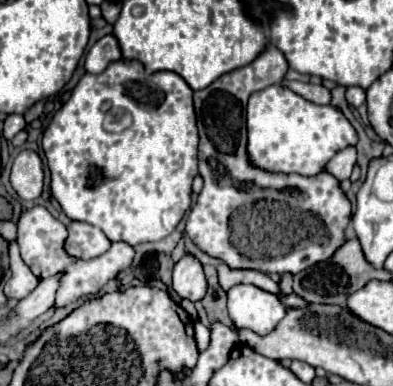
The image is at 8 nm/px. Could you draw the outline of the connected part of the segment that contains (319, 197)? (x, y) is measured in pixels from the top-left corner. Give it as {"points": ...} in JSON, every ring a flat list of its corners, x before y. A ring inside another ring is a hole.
{"points":[[268,44,262,54,238,68,238,70,232,70,224,76,220,76,216,82,212,82,208,88,204,90,198,90,194,92,194,108,196,108,196,116,198,116,198,132,200,132,200,146,198,146,198,174,202,176,204,180,204,188,202,192,198,194,198,200,194,204,194,208,190,210,190,216,188,216,188,222,186,222,186,234,190,236,190,240,206,254,212,254,216,258,220,258,222,262,228,264,228,268,236,268,236,270,258,270,258,272,264,272,264,274,298,274,310,266,314,266,316,262,322,262,322,260,328,260,342,244,344,244,344,230,350,222,350,214,352,214,352,208,350,208,350,202,346,198,346,194,340,190,340,184,338,180,332,176,332,174,318,174,318,176,298,176,298,174,274,174,274,172,266,172,266,170,260,170,260,168,254,168,250,162,248,162,248,152,246,152,246,104,248,104,248,98,252,92,256,90,262,90,266,86,272,86,272,84,280,84,284,80,284,74,288,70,288,64,286,64,286,58,282,56,282,52,278,48,274,48,272,44]]}

